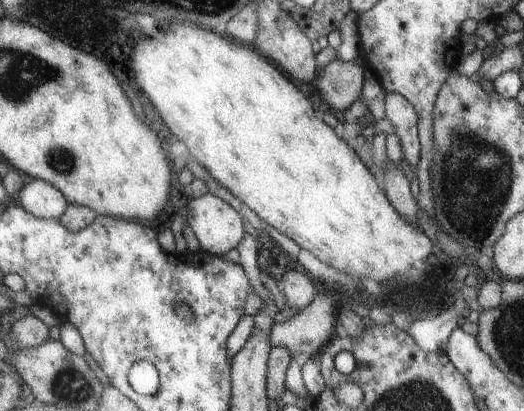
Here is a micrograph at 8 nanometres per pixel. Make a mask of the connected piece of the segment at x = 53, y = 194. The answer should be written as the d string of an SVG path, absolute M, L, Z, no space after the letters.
M32 178L20 191L18 203L40 218L58 220L69 205L61 190L53 184Z

